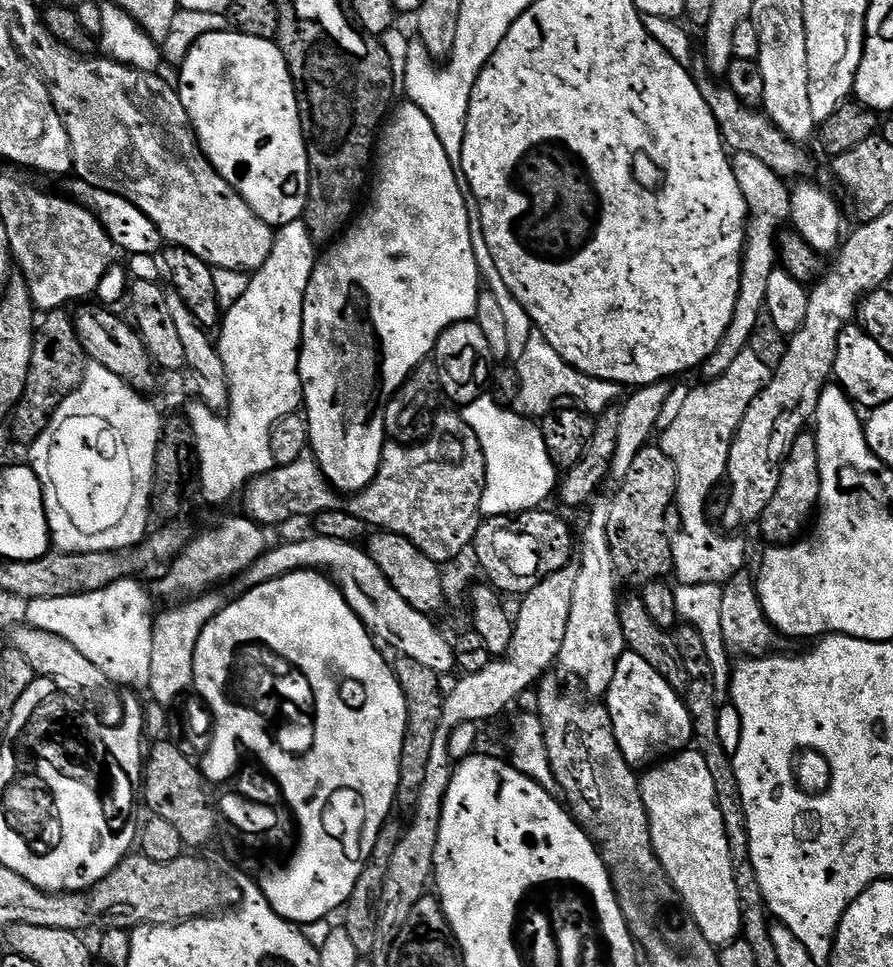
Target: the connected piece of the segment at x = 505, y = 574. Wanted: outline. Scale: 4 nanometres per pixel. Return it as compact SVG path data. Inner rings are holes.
M546 510L520 512L511 516L490 516L481 519L474 545L480 571L500 594L523 594L534 590L540 580L565 568L574 556L574 532L560 516Z

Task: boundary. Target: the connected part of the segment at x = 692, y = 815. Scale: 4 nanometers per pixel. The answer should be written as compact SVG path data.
M685 750L659 761L659 763L649 767L645 772L648 773L643 773L640 776L640 793L642 794L642 802L648 815L650 838L652 839L652 848L656 851L656 857L659 858L665 874L670 878L679 903L682 905L682 908L684 904L685 910L692 915L690 917L691 923L698 926L702 938L706 938L706 942L710 942L714 946L729 944L741 935L744 926L744 907L740 905L740 899L738 898L738 882L734 882L734 862L730 862L730 842L726 842L726 826L722 826L722 810L718 810L718 802L714 794L714 778L710 774L710 766L706 766L706 758L702 758L700 752Z

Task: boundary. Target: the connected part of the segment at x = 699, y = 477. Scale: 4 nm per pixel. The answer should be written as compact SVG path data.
M745 350L734 358L730 370L719 376L717 380L710 380L701 383L701 388L696 388L680 404L676 417L668 424L664 433L661 431L658 436L658 446L674 462L676 467L676 499L674 501L674 512L680 515L680 528L684 533L675 537L672 550L672 567L674 576L677 576L680 584L716 584L725 585L737 572L746 568L748 556L740 549L736 540L723 536L714 525L708 521L708 508L704 503L708 495L716 488L716 483L723 481L728 474L728 459L730 458L730 446L736 437L738 426L754 398L768 385L774 375L773 369L758 358L751 350Z

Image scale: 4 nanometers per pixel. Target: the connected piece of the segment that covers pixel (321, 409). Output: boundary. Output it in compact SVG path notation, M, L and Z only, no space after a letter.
M404 102L404 105L400 109L398 108L387 117L386 123L379 133L378 143L374 148L377 180L376 185L372 188L372 201L369 202L368 209L364 213L361 211L343 229L342 235L327 249L329 252L325 256L323 253L319 257L304 295L302 334L300 335L300 381L304 387L302 408L306 413L308 422L308 446L311 455L316 457L322 474L332 483L333 488L341 494L358 493L367 484L371 484L372 479L376 477L382 458L382 450L386 443L384 405L387 404L389 396L392 396L403 386L406 378L419 364L433 355L438 338L451 324L457 324L463 320L472 320L475 317L478 298L482 291L480 267L476 261L476 255L472 249L472 239L470 238L470 218L468 217L470 200L462 187L457 165L446 154L442 142L438 142L438 134L434 134L434 125L430 123L430 118L426 118L426 114L422 114L418 105Z

